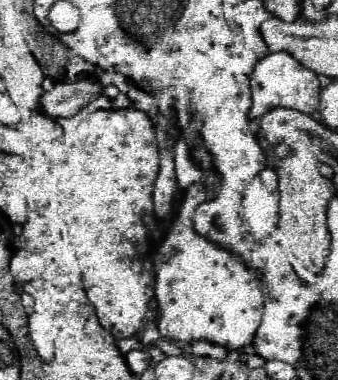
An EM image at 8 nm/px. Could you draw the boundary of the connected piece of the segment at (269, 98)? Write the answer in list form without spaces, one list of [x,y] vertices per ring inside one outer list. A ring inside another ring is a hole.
[[[283,51],[271,52],[257,62],[257,66],[249,78],[249,94],[253,100],[251,118],[263,116],[267,110],[271,110],[275,106],[313,114],[319,110],[321,86],[317,82],[317,74],[311,72],[309,68],[303,68],[303,64],[299,64],[290,54]]]

